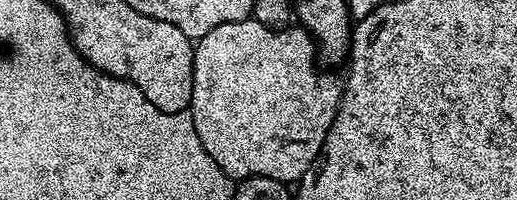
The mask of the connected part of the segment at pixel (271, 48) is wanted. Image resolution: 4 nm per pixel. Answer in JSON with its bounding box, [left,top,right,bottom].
[191,16,343,184]

